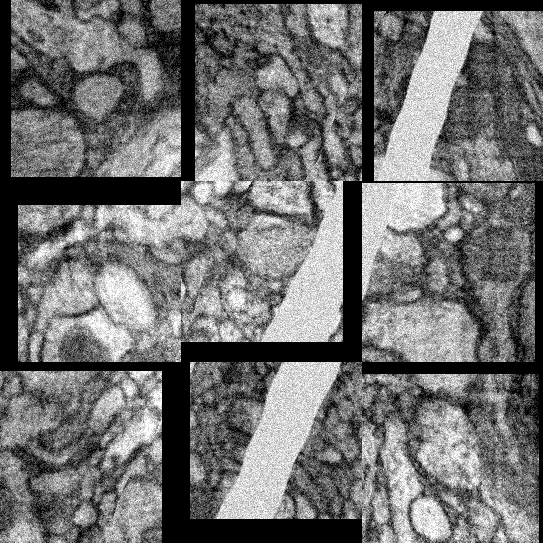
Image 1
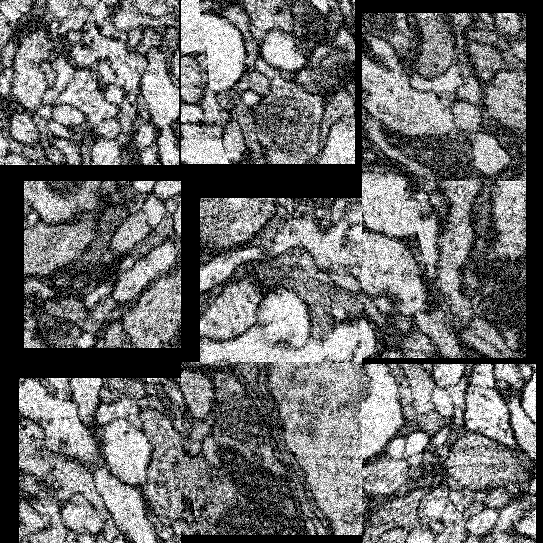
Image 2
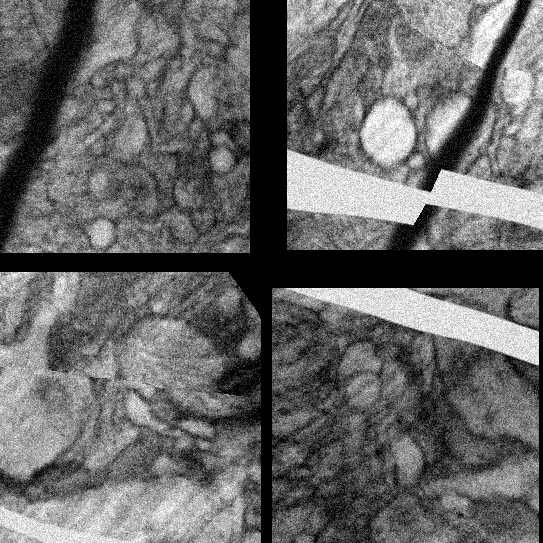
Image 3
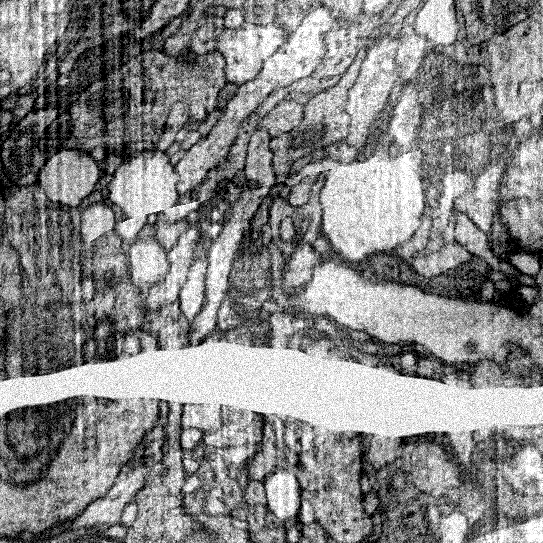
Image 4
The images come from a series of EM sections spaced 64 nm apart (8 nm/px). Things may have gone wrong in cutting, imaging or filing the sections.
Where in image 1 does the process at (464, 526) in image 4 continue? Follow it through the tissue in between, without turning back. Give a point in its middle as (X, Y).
(142, 430)

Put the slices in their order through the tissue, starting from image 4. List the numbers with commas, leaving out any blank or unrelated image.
4, 3, 2, 1

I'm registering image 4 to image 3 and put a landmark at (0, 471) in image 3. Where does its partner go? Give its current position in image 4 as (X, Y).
(333, 243)

